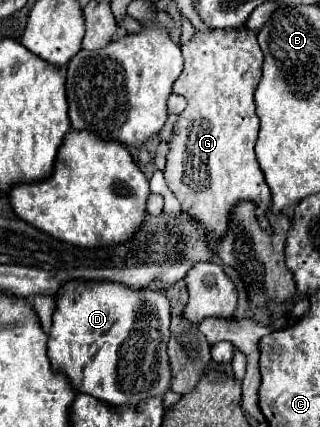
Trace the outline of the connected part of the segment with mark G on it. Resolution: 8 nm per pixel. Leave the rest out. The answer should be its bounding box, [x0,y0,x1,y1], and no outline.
[163,27,271,241]

